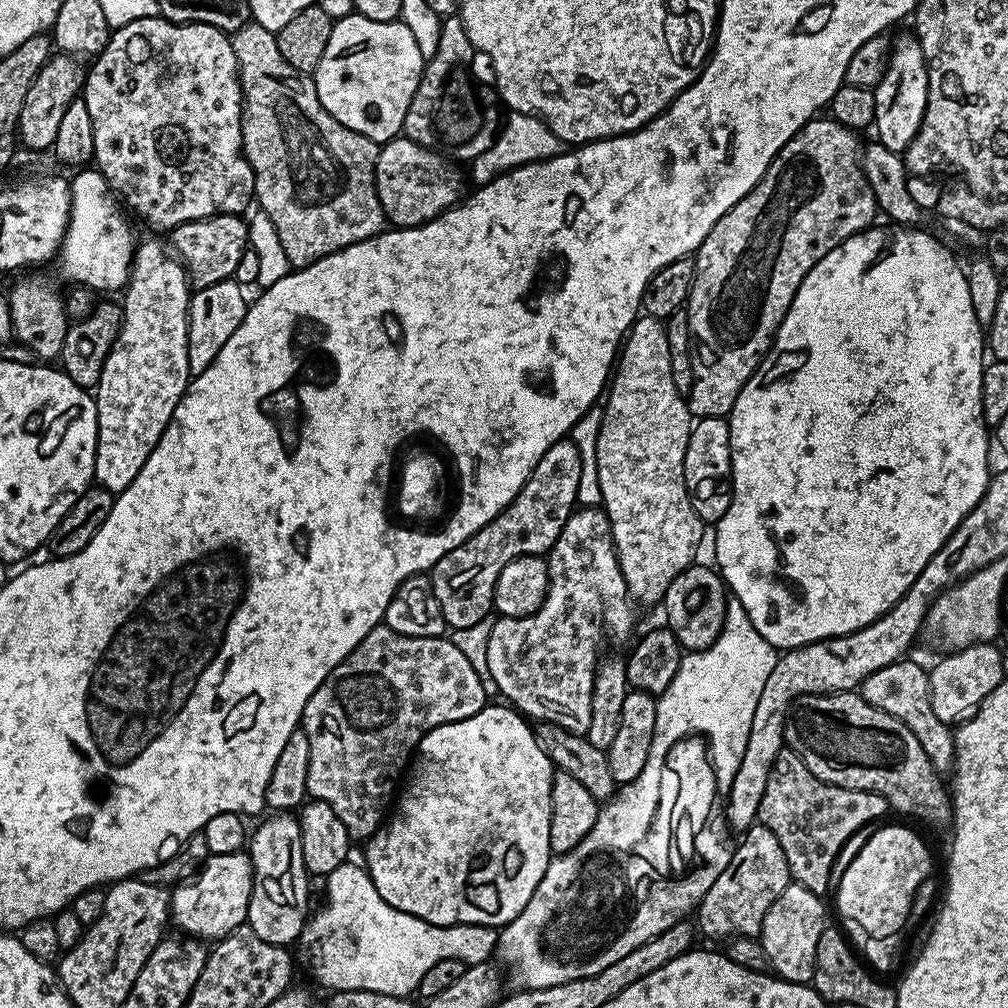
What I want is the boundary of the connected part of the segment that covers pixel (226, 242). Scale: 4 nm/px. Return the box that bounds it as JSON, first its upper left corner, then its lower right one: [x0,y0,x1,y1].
[170,214,249,289]

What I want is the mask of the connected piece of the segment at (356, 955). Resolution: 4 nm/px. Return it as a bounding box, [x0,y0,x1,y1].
[299,863,536,997]

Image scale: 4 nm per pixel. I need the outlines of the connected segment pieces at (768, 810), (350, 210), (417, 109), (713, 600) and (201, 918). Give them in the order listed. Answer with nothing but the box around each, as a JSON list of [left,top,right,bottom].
[[756,750,888,898],[231,22,385,269],[403,15,502,162],[662,563,726,652],[171,851,252,942]]

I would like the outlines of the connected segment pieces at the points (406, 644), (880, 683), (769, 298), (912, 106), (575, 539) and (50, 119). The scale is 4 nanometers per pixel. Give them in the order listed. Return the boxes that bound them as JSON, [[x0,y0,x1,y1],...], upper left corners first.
[[302,626,485,841],[858,658,956,774],[686,118,878,417],[874,35,928,154],[486,506,636,736],[18,54,86,152]]

